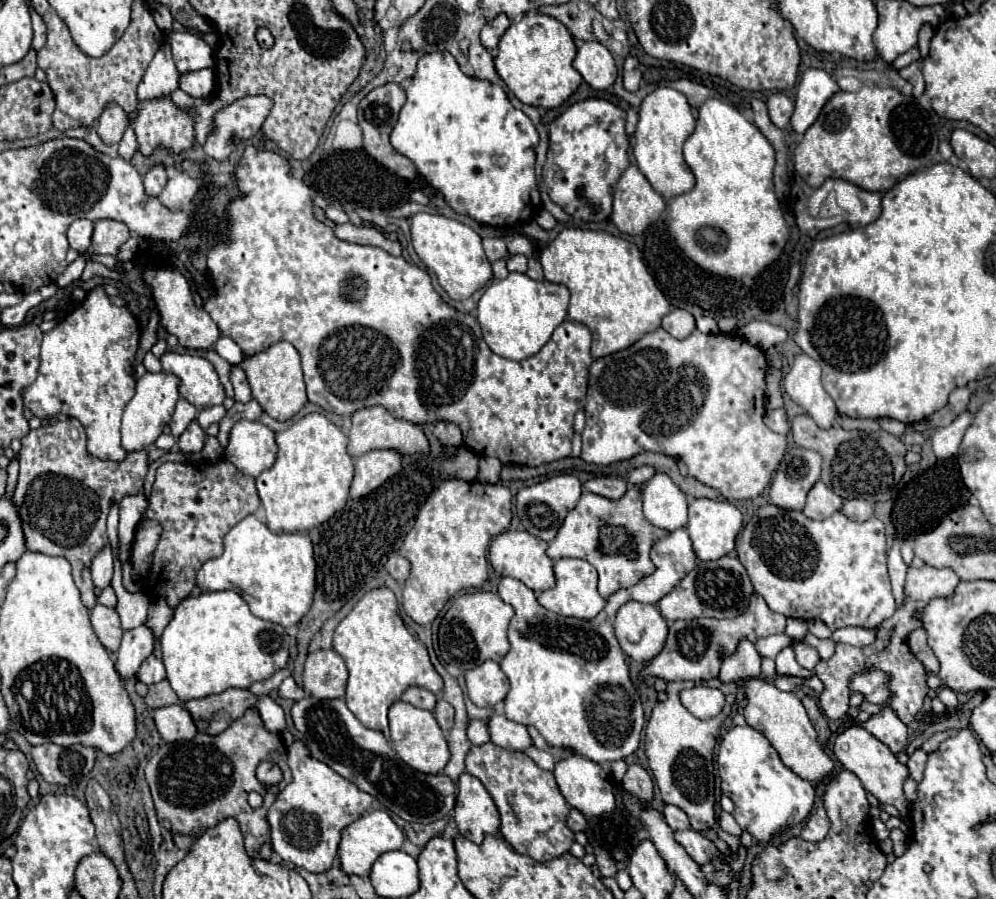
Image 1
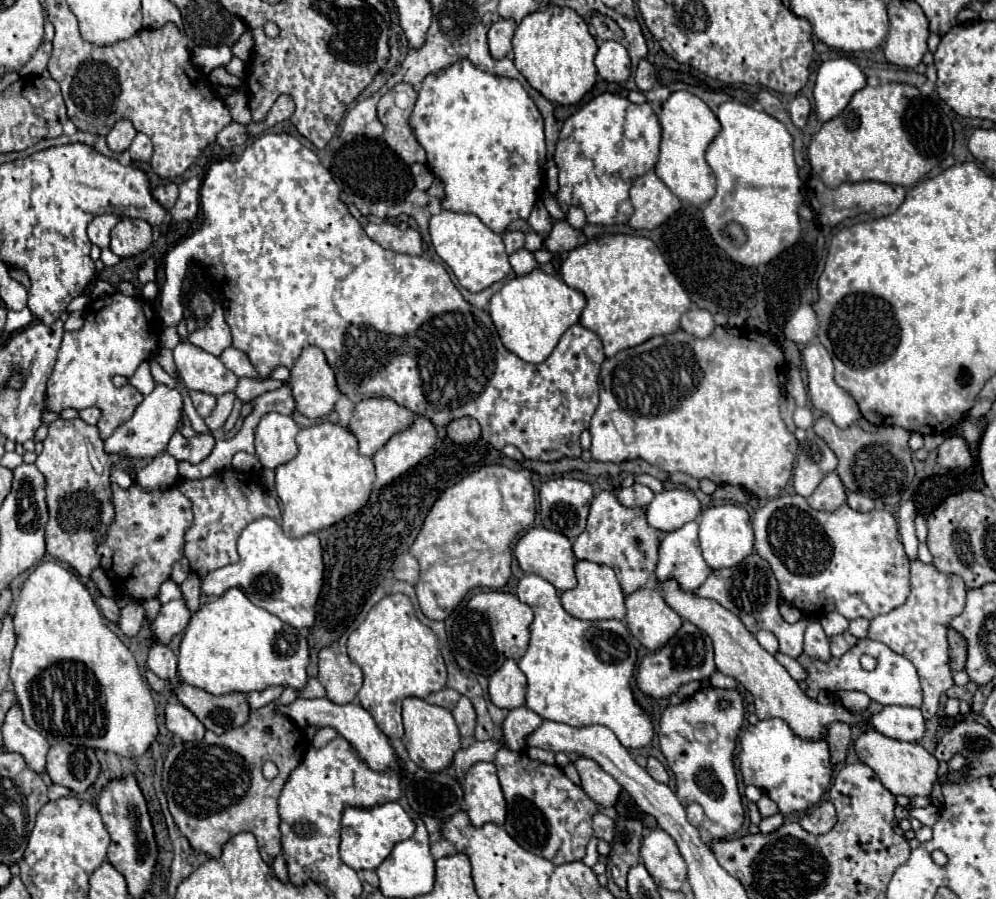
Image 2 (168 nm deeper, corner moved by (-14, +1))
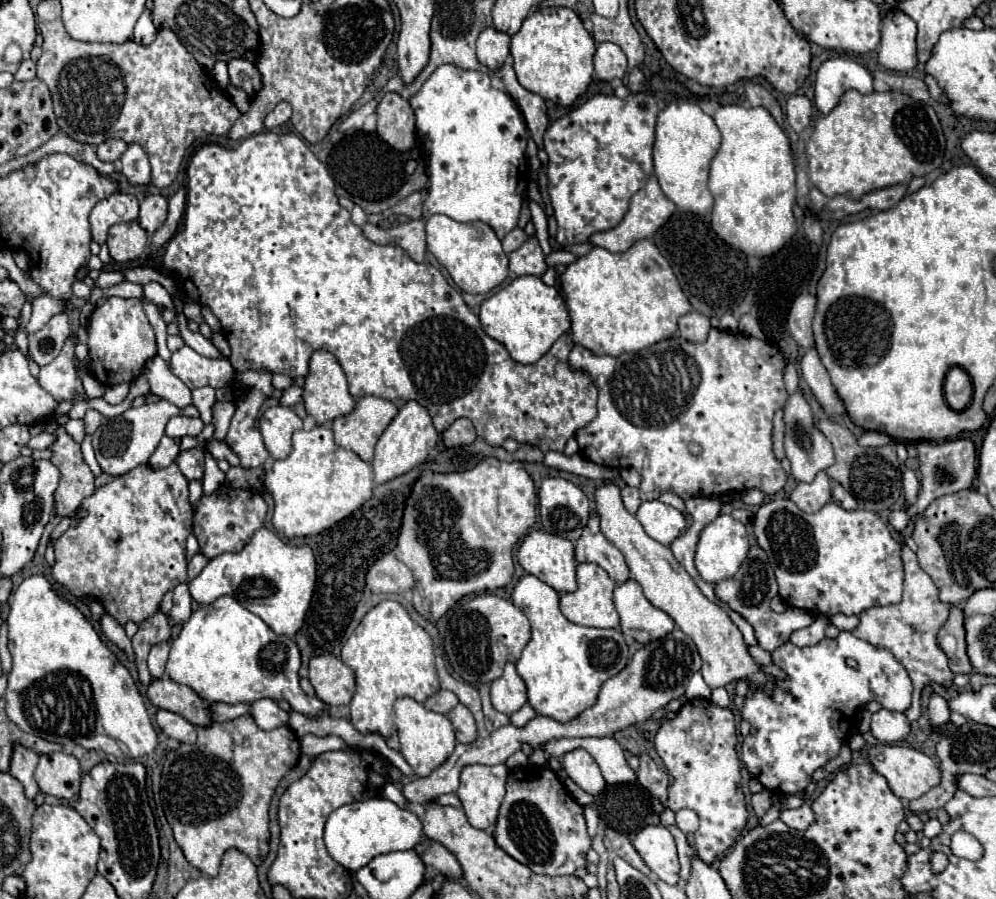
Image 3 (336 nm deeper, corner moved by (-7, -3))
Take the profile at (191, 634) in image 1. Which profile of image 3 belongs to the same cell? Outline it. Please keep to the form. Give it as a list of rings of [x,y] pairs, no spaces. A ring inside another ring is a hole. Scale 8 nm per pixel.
[[[231,595],[219,597],[217,601],[197,609],[191,619],[183,625],[179,637],[175,641],[171,641],[171,653],[169,653],[169,661],[167,661],[167,673],[175,683],[187,685],[191,687],[199,697],[203,697],[209,703],[239,703],[239,701],[247,701],[253,699],[287,699],[291,709],[309,717],[319,717],[325,713],[325,703],[321,699],[311,699],[303,693],[303,689],[299,687],[299,671],[301,667],[301,655],[299,655],[299,647],[295,637],[287,637],[287,635],[277,635],[275,631],[269,629],[269,625],[253,615],[251,611],[247,611],[243,605],[239,605]]]

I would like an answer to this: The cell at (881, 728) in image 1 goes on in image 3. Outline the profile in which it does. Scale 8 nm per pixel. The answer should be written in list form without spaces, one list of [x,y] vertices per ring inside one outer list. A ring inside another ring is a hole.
[[[881,709],[879,713],[871,715],[871,733],[881,743],[897,743],[911,733],[911,721],[905,713]]]

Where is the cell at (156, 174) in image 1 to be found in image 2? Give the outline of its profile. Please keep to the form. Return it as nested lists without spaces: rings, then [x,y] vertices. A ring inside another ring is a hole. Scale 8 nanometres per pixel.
[[[162,183],[152,191],[152,197],[164,207],[164,209],[172,209],[176,199],[178,199],[178,185],[176,183]]]

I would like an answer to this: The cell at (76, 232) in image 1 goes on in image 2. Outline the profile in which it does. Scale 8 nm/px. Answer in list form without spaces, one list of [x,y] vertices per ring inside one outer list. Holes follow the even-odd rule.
[[[104,213],[104,215],[98,215],[94,217],[94,221],[88,225],[88,237],[94,245],[98,245],[100,249],[108,247],[110,245],[110,231],[112,227],[120,221],[122,217],[120,215],[114,215],[114,213]]]

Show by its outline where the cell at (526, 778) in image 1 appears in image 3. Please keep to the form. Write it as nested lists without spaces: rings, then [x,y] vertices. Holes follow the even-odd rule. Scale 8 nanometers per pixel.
[[[527,765],[527,767],[509,771],[507,793],[495,823],[495,841],[505,853],[509,853],[519,863],[527,865],[531,871],[539,875],[551,875],[551,877],[573,875],[577,867],[585,867],[587,865],[585,855],[587,855],[587,849],[591,847],[591,839],[585,827],[583,807],[567,793],[567,789],[563,787],[555,771],[547,767],[537,767],[537,765]]]

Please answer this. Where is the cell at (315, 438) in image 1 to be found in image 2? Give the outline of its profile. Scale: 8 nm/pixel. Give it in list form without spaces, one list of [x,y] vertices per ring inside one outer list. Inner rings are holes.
[[[324,421],[304,427],[296,435],[296,443],[298,455],[276,467],[276,491],[282,503],[284,533],[290,537],[304,537],[356,513],[368,501],[376,473],[372,459],[358,453],[356,437],[336,423]]]

